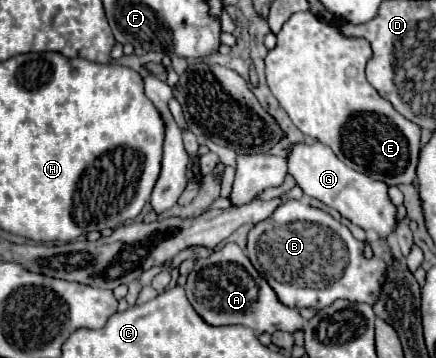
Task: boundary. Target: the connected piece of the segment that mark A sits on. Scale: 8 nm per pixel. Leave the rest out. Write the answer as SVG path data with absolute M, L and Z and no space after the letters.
M228 243L204 259L196 259L184 289L188 301L208 325L246 325L256 335L266 331L294 333L296 329L304 327L300 313L278 301L272 287L266 283L266 279L260 277L260 273L236 243Z

